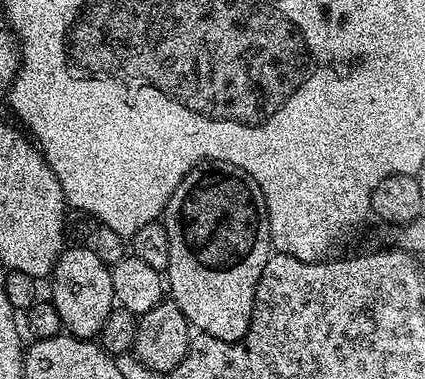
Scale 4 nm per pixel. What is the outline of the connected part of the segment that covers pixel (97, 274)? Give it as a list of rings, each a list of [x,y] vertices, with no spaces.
[[[69,246],[62,251],[61,257],[57,260],[57,265],[51,273],[52,280],[51,302],[59,314],[62,329],[70,336],[79,337],[80,340],[100,337],[103,322],[107,322],[107,314],[111,314],[115,307],[110,265],[104,264],[88,246]]]

